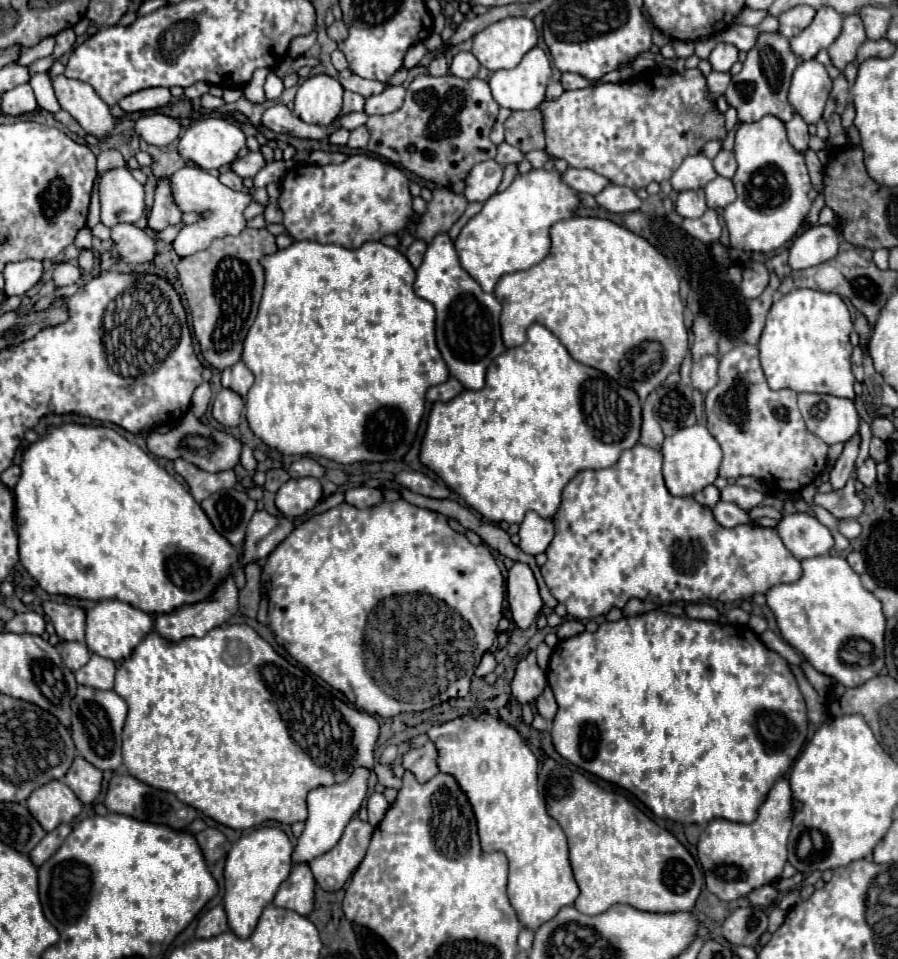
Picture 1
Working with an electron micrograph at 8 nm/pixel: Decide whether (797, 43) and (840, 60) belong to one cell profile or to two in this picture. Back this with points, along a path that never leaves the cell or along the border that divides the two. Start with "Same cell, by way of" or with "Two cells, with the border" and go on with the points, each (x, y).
Two cells, with the border (827, 50), (829, 45), (841, 34), (844, 16)

